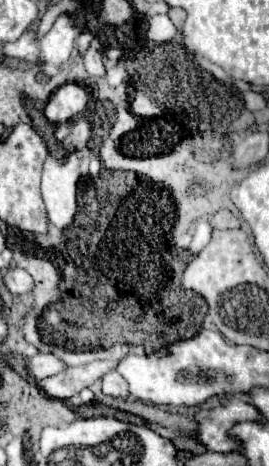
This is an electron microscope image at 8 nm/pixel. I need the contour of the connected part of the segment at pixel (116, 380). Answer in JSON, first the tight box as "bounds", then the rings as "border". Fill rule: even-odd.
{"bounds":[103,370,129,398],"border":[[[115,370],[105,374],[105,378],[103,378],[103,394],[113,396],[113,398],[127,398],[129,396],[127,380]]]}

